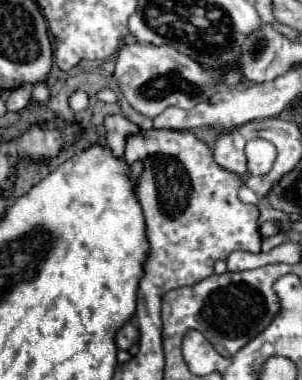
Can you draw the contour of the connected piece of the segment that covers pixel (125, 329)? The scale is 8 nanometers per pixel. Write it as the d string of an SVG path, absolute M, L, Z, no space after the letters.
M131 321L125 323L117 333L117 347L129 351L137 341L139 341L139 329Z

